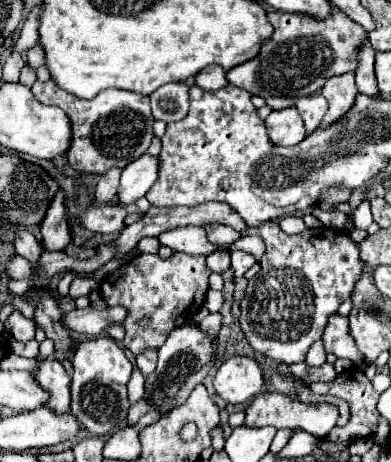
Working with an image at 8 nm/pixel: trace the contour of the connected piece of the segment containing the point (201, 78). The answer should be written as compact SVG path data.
M212 64L212 66L208 66L208 68L204 68L202 72L196 74L194 84L200 86L202 90L218 90L218 88L224 88L228 84L224 74L226 72L218 64Z

